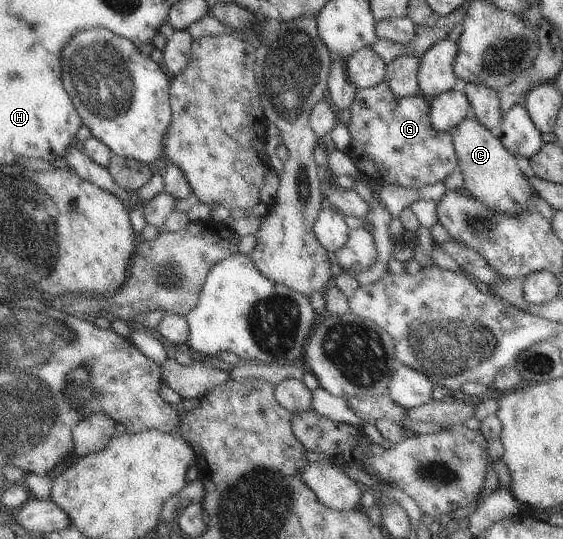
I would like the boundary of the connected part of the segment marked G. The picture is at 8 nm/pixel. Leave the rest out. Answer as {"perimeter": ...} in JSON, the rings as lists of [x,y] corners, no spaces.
{"perimeter":[[[383,81],[380,86],[376,85],[375,87],[370,87],[367,89],[359,89],[355,94],[350,110],[351,120],[348,124],[349,137],[348,145],[346,146],[351,148],[351,150],[349,150],[349,158],[354,160],[354,164],[357,166],[357,170],[363,174],[363,180],[367,182],[374,182],[379,187],[386,185],[397,185],[413,189],[420,189],[424,187],[427,188],[428,186],[435,185],[437,183],[444,183],[447,176],[451,175],[454,172],[456,166],[458,166],[458,156],[454,148],[452,133],[437,131],[431,125],[430,101],[427,98],[424,98],[421,94],[405,98],[397,98],[397,96],[391,94],[389,86],[387,86],[387,82]]]}

